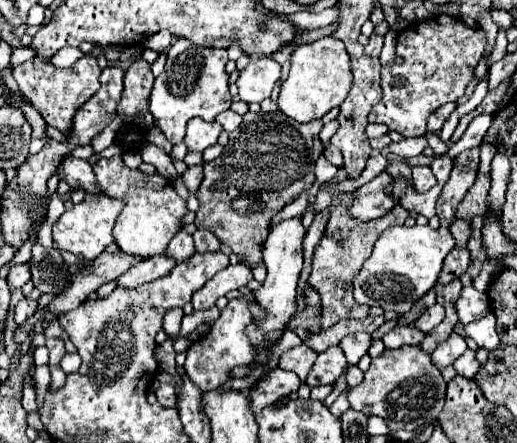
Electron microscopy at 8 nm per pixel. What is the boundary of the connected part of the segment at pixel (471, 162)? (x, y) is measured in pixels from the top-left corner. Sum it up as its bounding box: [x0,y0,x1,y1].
[437,148,479,226]

